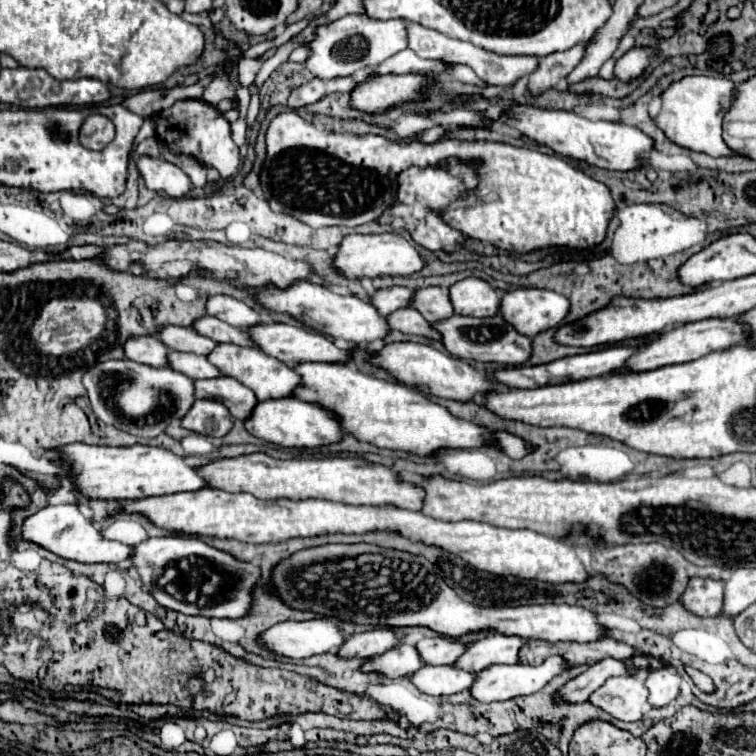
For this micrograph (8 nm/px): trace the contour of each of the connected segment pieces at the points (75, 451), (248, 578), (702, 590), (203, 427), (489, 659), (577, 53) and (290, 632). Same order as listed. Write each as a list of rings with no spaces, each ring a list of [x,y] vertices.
[[[68,444],[60,448],[58,454],[68,456],[68,462],[74,466],[74,472],[70,472],[70,476],[74,478],[74,486],[88,498],[140,500],[150,496],[196,492],[208,488],[208,482],[198,474],[198,468],[188,466],[182,456],[176,456],[166,448],[142,444],[134,444],[128,448]]]
[[[184,534],[148,538],[136,544],[134,548],[136,548],[136,556],[132,556],[132,566],[136,568],[144,584],[150,586],[150,592],[160,606],[182,614],[204,616],[204,618],[244,618],[250,614],[250,608],[254,602],[252,594],[260,582],[260,566],[252,562],[242,562],[230,552],[224,552],[206,544],[202,538],[184,536]]]
[[[692,578],[682,594],[684,606],[698,616],[718,616],[724,606],[724,580]]]
[[[196,400],[188,416],[184,416],[182,426],[204,436],[222,438],[232,430],[232,416],[218,400]]]
[[[490,632],[484,638],[476,640],[460,660],[456,660],[454,666],[480,672],[494,664],[518,664],[520,662],[520,650],[528,642],[528,638],[522,636],[506,636],[500,632]]]
[[[590,40],[580,42],[580,44],[576,44],[576,46],[572,46],[564,52],[554,52],[554,54],[548,54],[548,56],[540,58],[538,70],[532,72],[530,80],[528,80],[528,86],[530,86],[532,94],[540,94],[542,90],[552,88],[562,78],[566,78],[584,58],[588,44],[590,44]]]
[[[314,618],[304,622],[280,622],[260,636],[260,644],[288,658],[306,658],[338,650],[348,636],[336,620]]]

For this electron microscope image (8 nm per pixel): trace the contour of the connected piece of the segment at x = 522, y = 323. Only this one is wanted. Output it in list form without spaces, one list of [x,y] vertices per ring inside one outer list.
[[[516,288],[502,296],[502,316],[524,336],[556,328],[570,312],[570,300],[554,290]]]

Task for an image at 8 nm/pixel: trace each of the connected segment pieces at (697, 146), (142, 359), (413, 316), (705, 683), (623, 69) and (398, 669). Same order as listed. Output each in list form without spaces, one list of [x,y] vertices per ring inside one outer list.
[[[684,76],[674,80],[662,94],[662,110],[654,116],[654,124],[680,148],[704,152],[708,156],[732,156],[734,152],[722,142],[722,118],[728,110],[734,82],[728,78],[710,78],[710,76]]]
[[[136,336],[124,344],[124,354],[128,360],[148,364],[154,368],[170,366],[168,346],[156,336]]]
[[[402,308],[400,312],[394,312],[392,316],[388,316],[388,322],[392,324],[392,330],[418,334],[432,340],[442,340],[442,334],[430,322],[426,322],[424,316],[416,308]]]
[[[686,668],[686,672],[690,674],[690,678],[694,680],[694,684],[696,684],[702,692],[712,692],[712,690],[714,690],[714,684],[712,684],[712,680],[710,680],[706,674],[702,674],[702,672],[694,670],[694,668]]]
[[[632,48],[616,62],[614,76],[620,76],[620,80],[630,80],[634,76],[640,76],[644,72],[644,68],[648,66],[652,54],[656,54],[656,52],[650,48]]]
[[[402,644],[400,648],[392,648],[392,652],[384,652],[384,656],[370,658],[362,670],[378,670],[386,678],[400,678],[400,676],[412,676],[424,666],[424,660],[420,658],[418,650],[414,646]]]

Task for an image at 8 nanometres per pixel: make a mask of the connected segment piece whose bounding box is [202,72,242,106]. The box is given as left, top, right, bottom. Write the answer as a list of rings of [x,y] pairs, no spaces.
[[[224,72],[222,76],[216,76],[208,84],[208,88],[202,94],[202,100],[208,102],[208,104],[212,104],[212,106],[216,106],[220,100],[230,100],[234,104],[234,102],[238,102],[236,100],[238,88],[242,88],[242,84],[240,82],[232,82],[230,80],[230,72]]]

